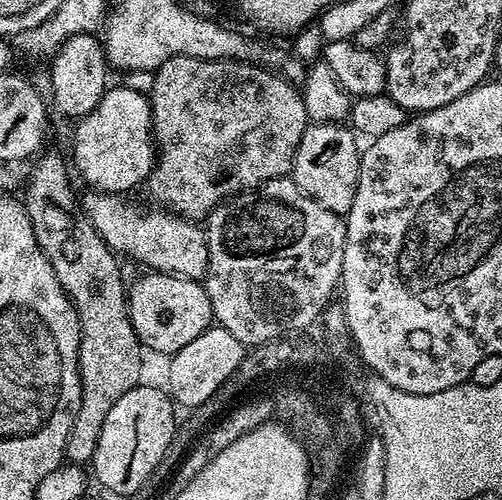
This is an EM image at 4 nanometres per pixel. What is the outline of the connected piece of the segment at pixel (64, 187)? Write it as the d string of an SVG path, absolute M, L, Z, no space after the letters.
M47 150L44 151L30 167L31 166L31 173L27 176L27 200L25 199L25 207L29 214L29 222L33 226L33 234L37 238L37 246L41 246L45 258L49 258L49 266L53 266L53 274L57 274L57 282L63 287L63 293L71 299L71 304L77 310L77 318L79 319L79 381L81 382L81 406L77 410L77 418L73 422L73 430L69 430L66 459L70 461L72 465L83 466L86 465L86 460L87 463L94 461L95 451L97 450L97 438L101 438L101 426L105 426L105 418L109 414L109 410L113 410L115 403L117 403L124 394L129 394L129 390L139 387L141 383L141 377L139 377L139 375L143 372L143 356L145 357L145 349L143 345L140 344L137 334L131 325L131 316L127 313L127 292L125 291L125 284L123 288L123 272L119 269L119 263L121 263L120 257L107 247L107 244L101 238L101 234L97 234L95 227L91 225L87 217L84 216L80 201L77 199L77 192L75 196L74 190L71 189L71 180L67 177L67 168L69 172L68 161L66 164L57 153Z

